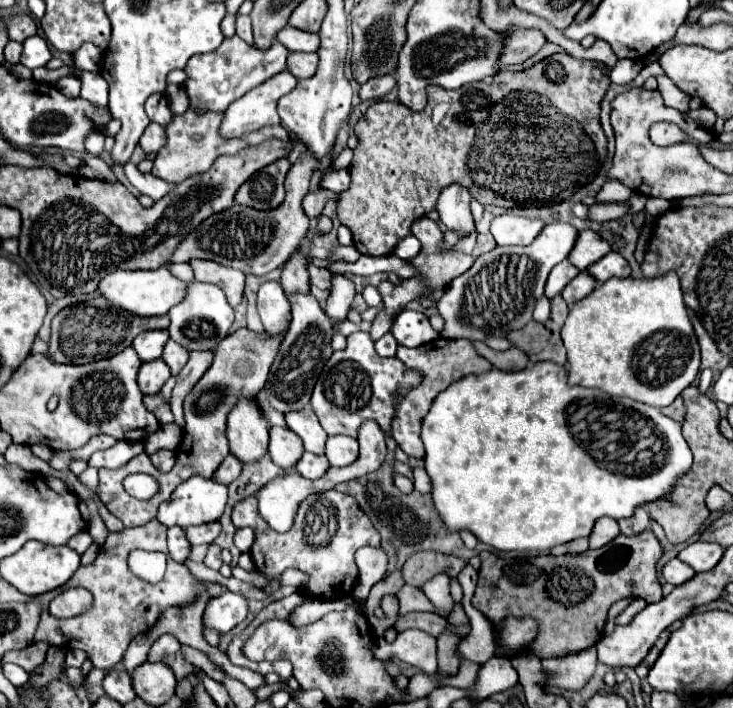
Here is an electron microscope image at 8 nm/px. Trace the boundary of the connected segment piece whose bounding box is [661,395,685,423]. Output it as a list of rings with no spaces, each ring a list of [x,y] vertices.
[[[679,395],[669,407],[663,407],[661,409],[665,415],[669,415],[669,417],[673,417],[675,421],[679,421],[679,423],[683,423],[685,421],[685,405],[683,405],[683,397]]]

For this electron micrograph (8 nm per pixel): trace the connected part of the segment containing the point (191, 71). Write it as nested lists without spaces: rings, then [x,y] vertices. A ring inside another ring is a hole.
[[[237,35],[229,37],[221,43],[219,49],[213,52],[193,55],[185,67],[189,79],[185,83],[191,107],[201,111],[225,111],[229,103],[239,99],[245,91],[253,89],[255,85],[261,85],[273,73],[281,73],[287,67],[287,55],[289,49],[285,49],[281,43],[273,45],[267,51],[257,51],[255,47],[241,41]]]

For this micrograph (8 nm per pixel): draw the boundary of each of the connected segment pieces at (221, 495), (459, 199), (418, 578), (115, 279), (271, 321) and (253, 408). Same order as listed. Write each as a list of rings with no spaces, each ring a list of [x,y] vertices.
[[[193,475],[171,493],[171,497],[159,507],[155,519],[165,527],[177,525],[181,529],[187,529],[191,525],[203,525],[203,523],[217,521],[225,511],[225,503],[227,503],[227,485],[221,485],[219,481],[213,481],[211,477],[207,479],[201,475]]]
[[[449,185],[441,191],[437,201],[437,211],[441,215],[441,223],[449,229],[459,233],[461,237],[469,237],[475,233],[475,221],[469,209],[471,195],[461,185]]]
[[[433,551],[415,553],[403,565],[403,579],[409,585],[421,587],[425,581],[429,581],[437,573],[447,573],[449,577],[457,577],[465,565],[467,563],[463,559],[449,557],[443,553],[433,553]]]
[[[161,265],[159,269],[153,269],[153,271],[115,271],[115,273],[109,273],[101,281],[99,291],[113,305],[123,307],[129,313],[153,317],[153,315],[165,315],[165,313],[169,313],[169,309],[173,305],[179,305],[185,299],[187,283],[173,277],[173,273],[169,273],[167,265]]]
[[[267,281],[259,287],[257,309],[267,335],[283,335],[289,329],[291,307],[277,281]]]
[[[243,397],[227,417],[227,439],[231,451],[251,463],[265,455],[269,445],[269,423],[263,417],[255,399]]]

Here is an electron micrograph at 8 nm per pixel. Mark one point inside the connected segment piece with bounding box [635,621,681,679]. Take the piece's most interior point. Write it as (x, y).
(642, 669)

